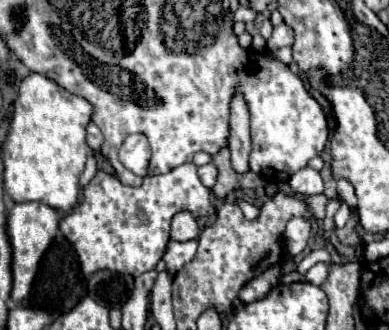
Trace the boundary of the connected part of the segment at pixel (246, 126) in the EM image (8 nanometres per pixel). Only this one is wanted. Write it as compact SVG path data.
M236 93L230 103L230 137L228 147L232 153L232 167L238 173L248 171L248 155L252 149L250 143L250 113L244 97Z

